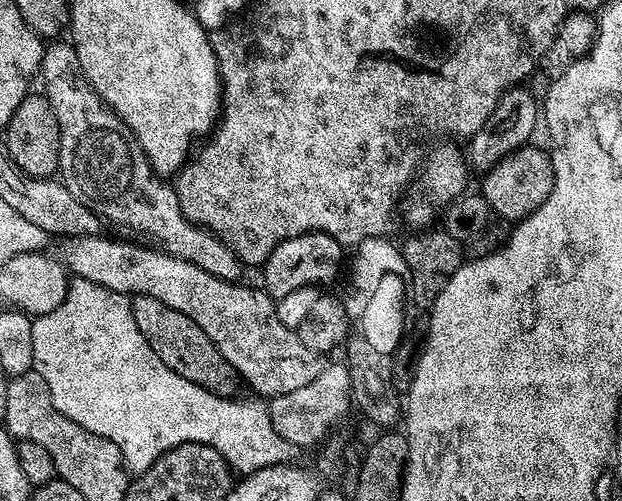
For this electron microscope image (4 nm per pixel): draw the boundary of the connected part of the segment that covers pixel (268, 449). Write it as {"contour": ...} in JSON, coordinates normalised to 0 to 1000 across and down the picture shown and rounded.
{"contour":[[[121,553],[111,565],[101,605],[84,623],[55,635],[55,737],[71,750],[84,806],[98,826],[129,846],[129,854],[167,870],[167,878],[180,878],[180,886],[193,894],[204,940],[217,948],[230,946],[264,902],[304,882],[347,894],[383,950],[452,922],[466,926],[477,916],[473,912],[482,906],[481,892],[452,874],[444,854],[437,854],[426,800],[408,790],[376,796],[376,790],[347,786],[309,758],[296,758],[296,750],[270,735],[270,727],[244,703],[238,679],[225,671],[209,607],[211,597],[201,587],[180,583],[140,555]]]}

